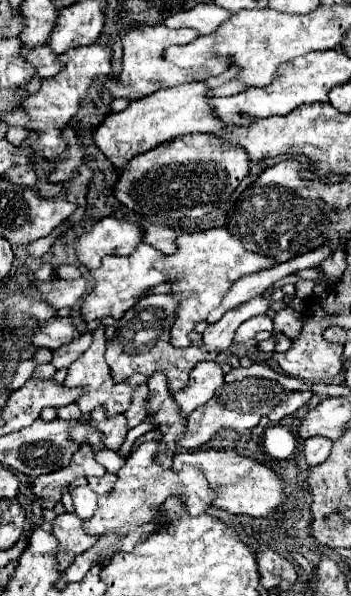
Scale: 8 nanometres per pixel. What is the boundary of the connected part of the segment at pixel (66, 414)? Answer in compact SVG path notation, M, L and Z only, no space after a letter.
M74 402L67 406L57 408L58 417L63 420L77 420L84 417L78 405Z

